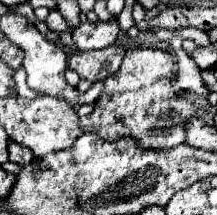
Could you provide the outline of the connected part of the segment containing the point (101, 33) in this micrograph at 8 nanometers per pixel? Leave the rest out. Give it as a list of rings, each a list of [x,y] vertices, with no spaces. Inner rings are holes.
[[[113,20],[109,24],[83,22],[79,28],[73,30],[71,36],[73,36],[73,46],[77,50],[97,50],[97,48],[107,48],[107,46],[115,44],[117,34],[119,34],[117,20]]]

